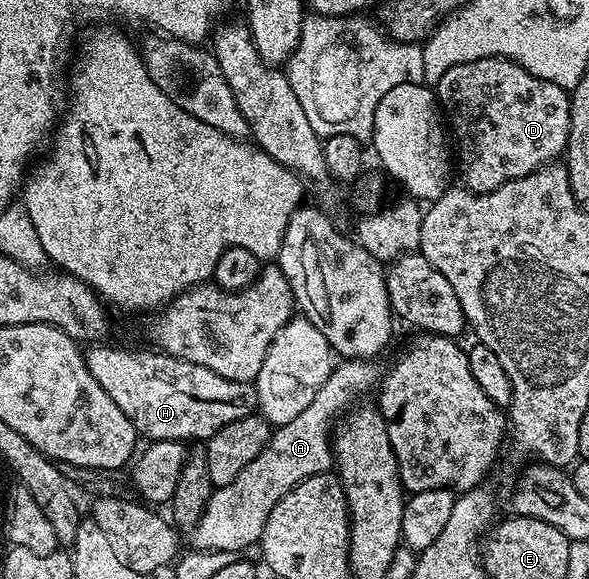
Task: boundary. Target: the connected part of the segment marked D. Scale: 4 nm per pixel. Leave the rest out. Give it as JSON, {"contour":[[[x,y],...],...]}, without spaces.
{"contour":[[[490,56],[453,66],[445,70],[445,74],[439,79],[437,99],[442,115],[449,125],[454,147],[455,144],[459,147],[458,179],[460,176],[463,179],[460,180],[462,187],[471,192],[497,190],[497,186],[535,172],[564,155],[569,138],[571,109],[568,89],[529,74],[529,70],[522,68],[515,60]]]}

